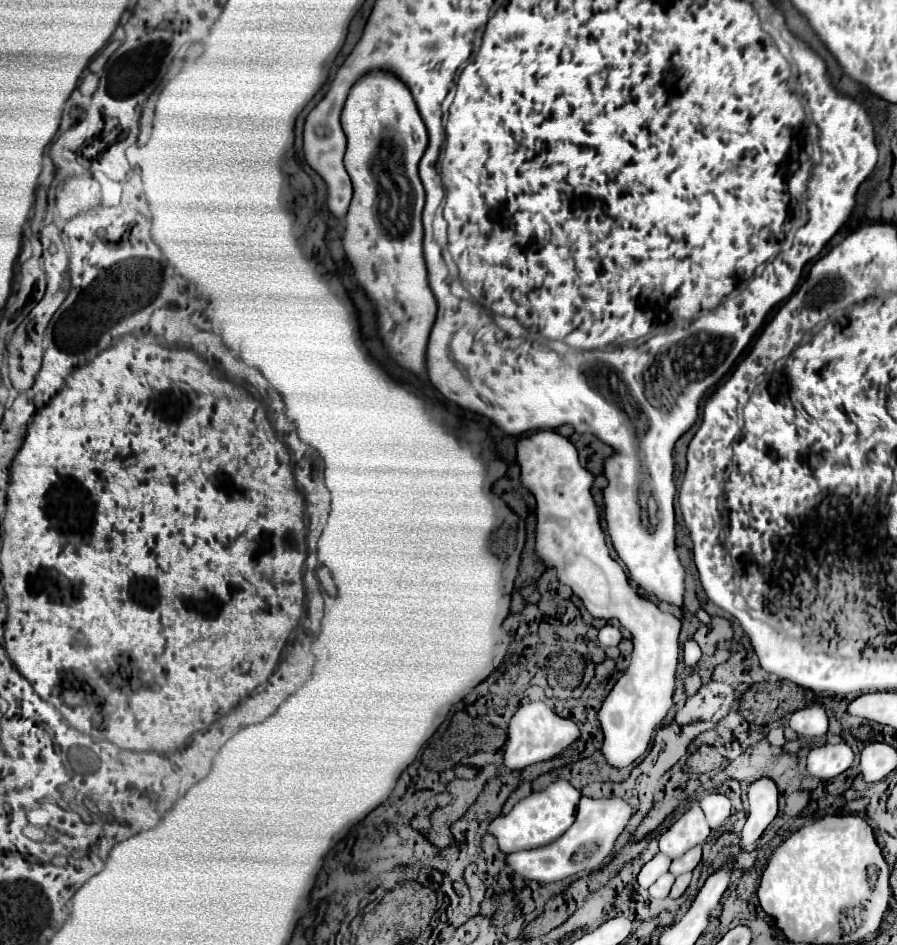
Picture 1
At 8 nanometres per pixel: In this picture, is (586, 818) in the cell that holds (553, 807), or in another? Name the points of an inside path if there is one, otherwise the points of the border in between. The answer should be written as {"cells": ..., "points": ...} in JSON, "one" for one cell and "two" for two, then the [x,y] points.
{"cells":"two","points":[[507,856],[514,852],[547,846],[558,840],[560,836],[563,836],[575,822],[581,795]]}

